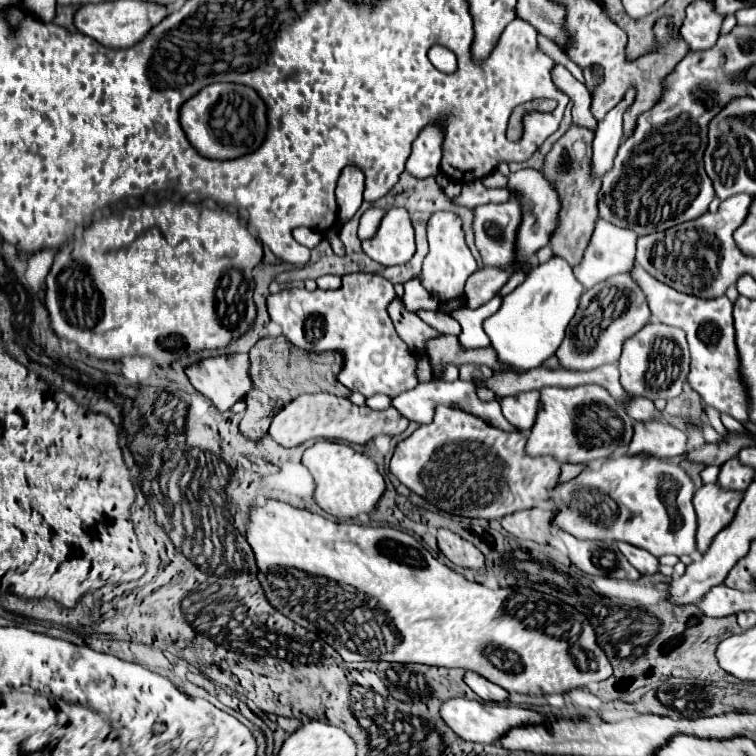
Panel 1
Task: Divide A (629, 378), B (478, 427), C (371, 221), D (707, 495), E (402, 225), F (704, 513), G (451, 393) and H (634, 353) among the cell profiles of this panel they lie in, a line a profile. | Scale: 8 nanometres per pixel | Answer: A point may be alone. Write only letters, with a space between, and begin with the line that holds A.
A H
B
C
D F
E
G

